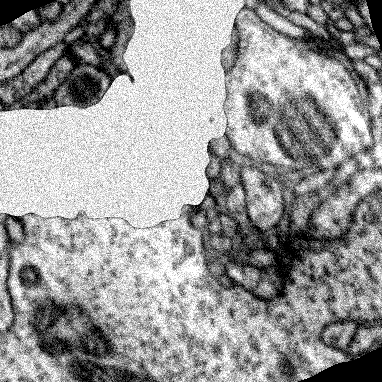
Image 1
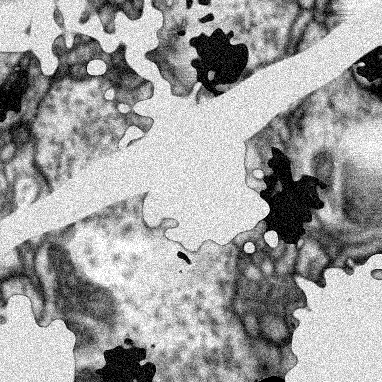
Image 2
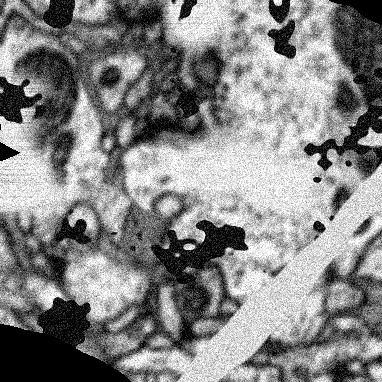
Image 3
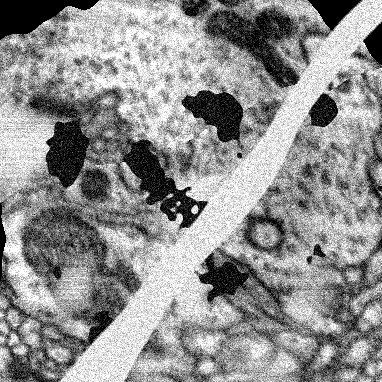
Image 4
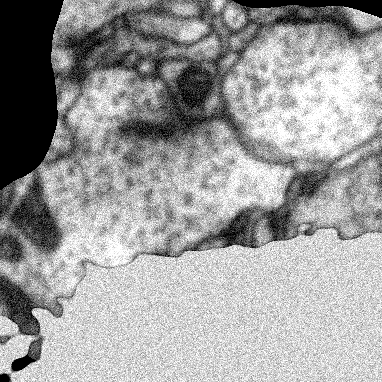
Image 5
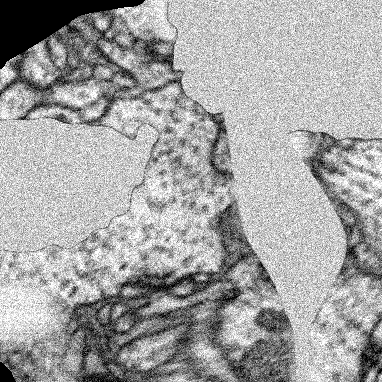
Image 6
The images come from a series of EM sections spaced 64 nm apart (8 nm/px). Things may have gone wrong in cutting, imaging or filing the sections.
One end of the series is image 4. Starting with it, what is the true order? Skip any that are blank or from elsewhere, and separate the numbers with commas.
4, 3, 1, 6, 2, 5

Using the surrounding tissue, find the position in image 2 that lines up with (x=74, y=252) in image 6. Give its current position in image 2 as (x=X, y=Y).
(x=178, y=279)

